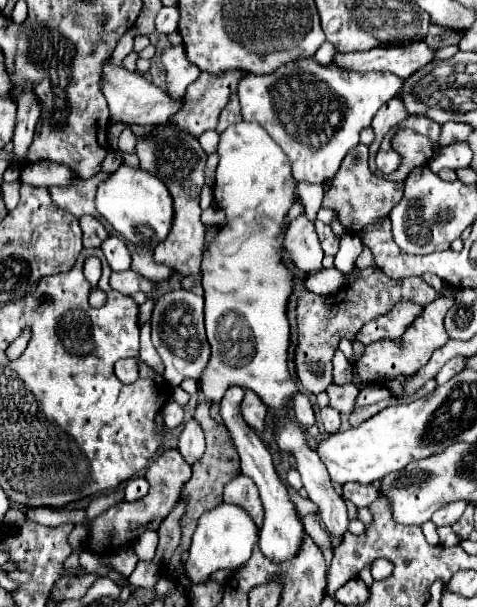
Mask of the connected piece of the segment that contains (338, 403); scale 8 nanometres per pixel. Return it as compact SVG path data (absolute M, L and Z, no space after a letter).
M347 383L347 385L331 385L327 389L327 395L331 399L331 407L337 409L339 413L345 413L345 415L351 415L355 411L355 401L357 401L357 395L359 395L359 387L355 387L353 383Z

